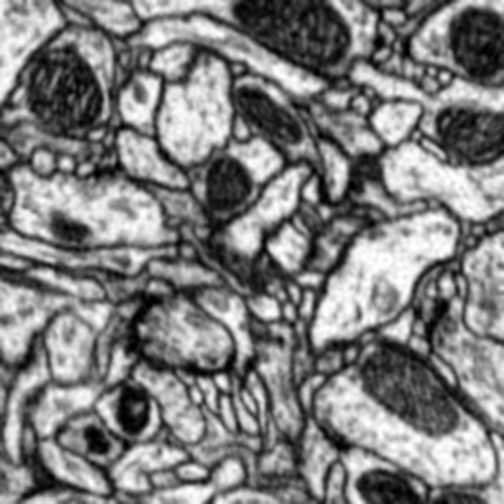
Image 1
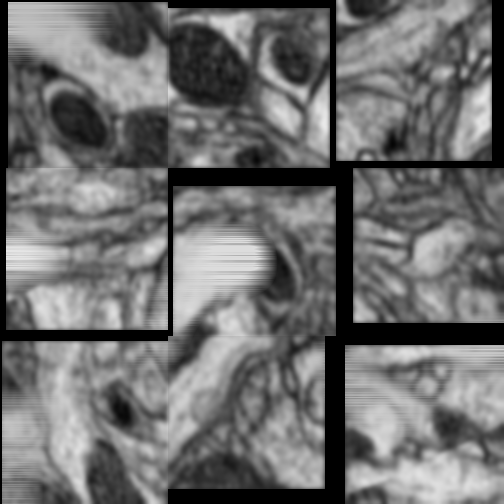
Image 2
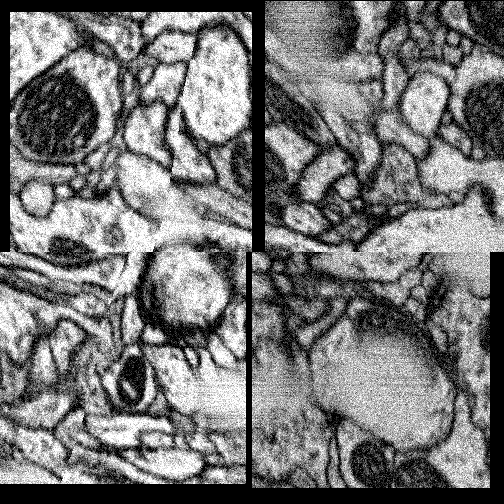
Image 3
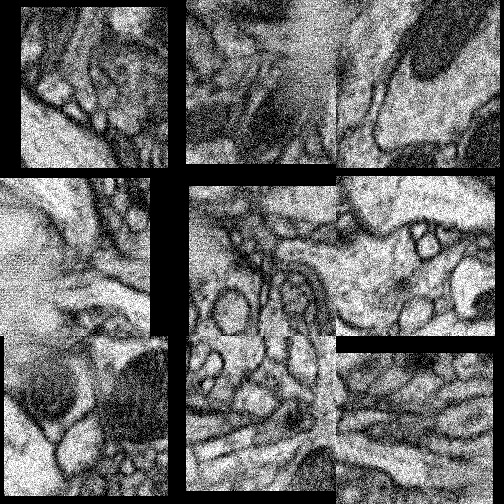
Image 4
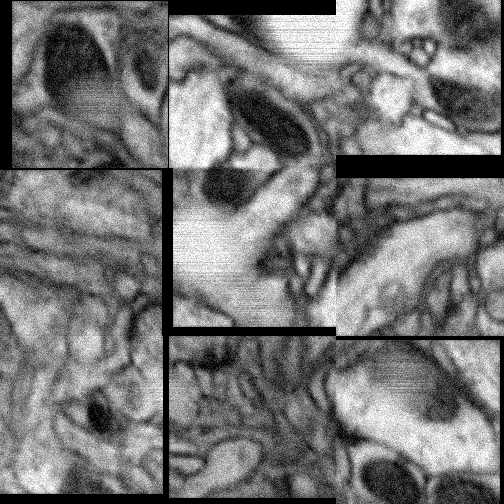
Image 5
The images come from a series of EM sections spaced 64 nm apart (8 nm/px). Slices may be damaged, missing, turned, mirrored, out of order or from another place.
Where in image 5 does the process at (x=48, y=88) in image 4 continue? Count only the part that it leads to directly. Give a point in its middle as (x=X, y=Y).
(x=318, y=235)

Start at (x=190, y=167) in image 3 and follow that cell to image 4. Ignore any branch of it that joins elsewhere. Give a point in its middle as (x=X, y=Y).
(x=83, y=443)

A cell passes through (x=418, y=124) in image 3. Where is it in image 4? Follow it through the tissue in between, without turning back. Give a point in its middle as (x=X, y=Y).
(x=477, y=291)

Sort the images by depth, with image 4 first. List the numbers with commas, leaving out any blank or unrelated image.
4, 2, 5, 1, 3

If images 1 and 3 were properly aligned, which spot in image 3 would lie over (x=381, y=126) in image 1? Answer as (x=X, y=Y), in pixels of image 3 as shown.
(x=404, y=112)

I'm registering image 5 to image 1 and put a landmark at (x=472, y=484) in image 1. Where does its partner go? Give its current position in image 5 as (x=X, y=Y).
(x=469, y=468)

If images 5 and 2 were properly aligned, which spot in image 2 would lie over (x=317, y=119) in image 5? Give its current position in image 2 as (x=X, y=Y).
(x=305, y=260)

